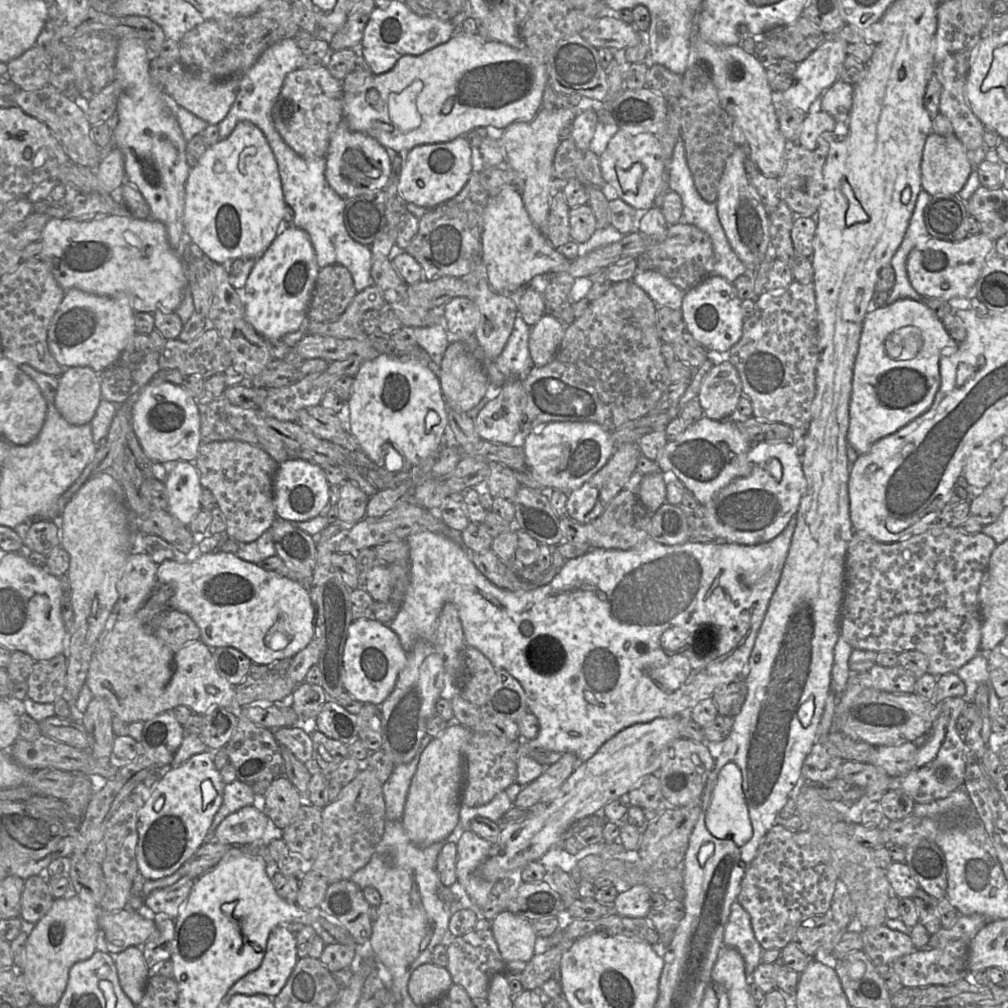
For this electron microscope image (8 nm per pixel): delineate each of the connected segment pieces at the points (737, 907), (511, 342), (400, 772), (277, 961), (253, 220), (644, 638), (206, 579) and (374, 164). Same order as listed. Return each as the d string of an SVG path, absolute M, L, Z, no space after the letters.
M738 901L731 905L723 941L724 946L734 948L741 954L745 964L745 974L752 975L762 962L763 949L754 936L749 914Z
M517 314L507 343L494 360L497 369L507 380L523 379L534 367L528 347L529 334L530 327Z
M425 735L414 758L406 764L396 765L388 780L383 783L385 816L387 820L401 821L412 778L420 757L433 738Z
M277 925L269 934L261 965L229 989L228 1002L235 994L266 994L274 998L286 984L298 959L296 934Z
M240 121L236 124L227 138L220 139L217 143L207 147L198 163L189 171L185 184L185 207L183 218L185 236L195 243L212 262L217 264L223 264L226 260L257 259L269 248L276 238L278 225L281 220L284 219L285 206L286 203L284 201L277 161L267 139L263 132L253 123L250 121Z
M795 515L775 538L755 545L694 541L679 545L664 545L652 538L647 538L629 550L592 548L583 556L568 560L549 584L519 593L502 590L491 583L474 566L469 552L462 545L442 534L421 531L405 539L410 548L410 584L396 617L390 624L385 625L398 635L404 651L410 653L418 640L433 642L433 633L444 605L447 602L453 603L459 613L467 646L477 648L496 668L506 670L522 685L529 711L537 717L540 725L537 737L529 740L528 746L559 753L570 752L583 762L594 756L603 744L623 729L637 723L650 722L656 718L687 714L697 702L708 696L712 697L712 693L718 686L745 676L758 631L785 564L796 523Z
M203 553L190 562L164 560L157 565L156 580L172 586L174 594L169 607L188 614L194 620L200 629L200 640L211 650L233 647L254 664L270 665L281 659L292 659L314 638L315 609L308 590L296 581L244 561L234 553Z
M344 119L331 136L325 159L325 179L345 200L385 189L392 171L391 152L369 135L350 130Z

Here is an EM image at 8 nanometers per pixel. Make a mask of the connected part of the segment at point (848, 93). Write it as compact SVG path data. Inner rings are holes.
M837 79L821 96L821 109L829 113L839 127L847 124L853 102L853 86Z

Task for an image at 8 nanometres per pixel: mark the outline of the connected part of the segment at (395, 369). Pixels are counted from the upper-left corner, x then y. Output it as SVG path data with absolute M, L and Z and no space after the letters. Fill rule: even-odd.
M385 354L363 361L353 377L347 405L350 410L349 433L379 468L385 467L388 447L400 453L402 471L407 472L429 456L438 455L444 446L448 411L439 377L419 362L395 360Z

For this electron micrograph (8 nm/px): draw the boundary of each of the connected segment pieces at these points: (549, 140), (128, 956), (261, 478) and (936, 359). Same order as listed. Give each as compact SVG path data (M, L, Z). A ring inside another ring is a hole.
M542 107L532 121L512 123L501 132L500 140L505 149L505 163L524 180L522 190L524 207L533 224L544 236L551 198L555 194L552 183L552 165L560 143L560 130L567 122L572 122L581 111L576 107L553 110L546 110Z
M130 946L116 954L114 964L124 993L138 1006L152 973L139 946Z
M239 440L201 443L196 469L202 487L209 489L225 516L226 534L240 543L257 540L268 531L277 517L273 499L278 463L263 449Z
M903 298L881 307L871 307L863 322L854 364L848 445L859 455L865 454L878 440L897 432L926 412L940 387L940 359L955 352L958 345L942 320L924 302ZM905 326L920 330L922 347L912 359L892 358L885 342L891 333Z

